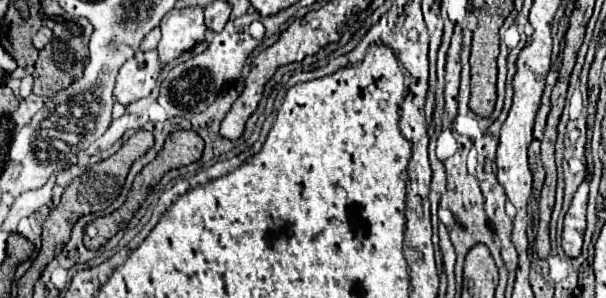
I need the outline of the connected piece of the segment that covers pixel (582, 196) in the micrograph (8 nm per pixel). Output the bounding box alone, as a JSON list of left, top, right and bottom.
[561,176,589,258]

